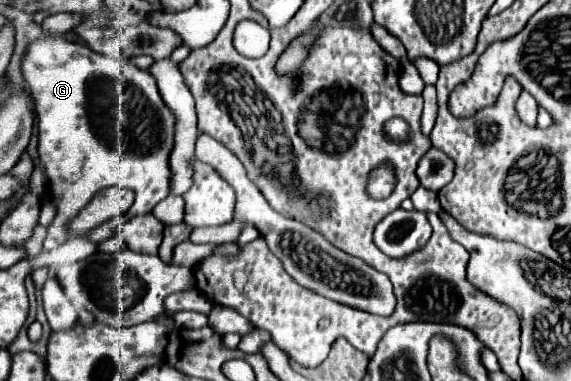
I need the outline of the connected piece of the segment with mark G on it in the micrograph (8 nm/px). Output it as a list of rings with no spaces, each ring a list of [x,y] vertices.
[[[47,35],[27,45],[23,53],[21,71],[35,99],[35,115],[39,119],[39,155],[47,173],[47,183],[49,183],[47,189],[59,199],[57,215],[47,229],[47,239],[43,243],[43,249],[59,247],[69,239],[71,235],[69,221],[77,217],[79,211],[101,189],[119,185],[135,193],[135,203],[131,205],[127,219],[151,213],[151,209],[169,195],[167,157],[173,147],[175,119],[173,113],[161,101],[155,79],[147,71],[139,69],[133,63],[123,63],[113,57],[99,55],[87,45]]]

